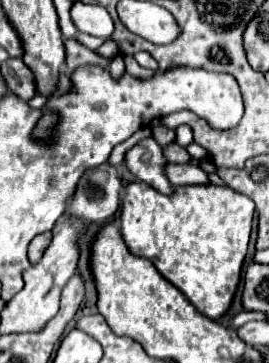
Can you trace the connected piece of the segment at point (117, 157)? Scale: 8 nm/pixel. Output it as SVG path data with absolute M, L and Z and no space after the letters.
M150 126L144 127L142 130L138 130L136 133L134 133L134 135L124 141L124 143L118 144L118 147L112 151L112 155L110 155L108 163L110 163L110 165L114 165L114 167L122 165L122 161L124 161L124 153L146 137L151 137Z

